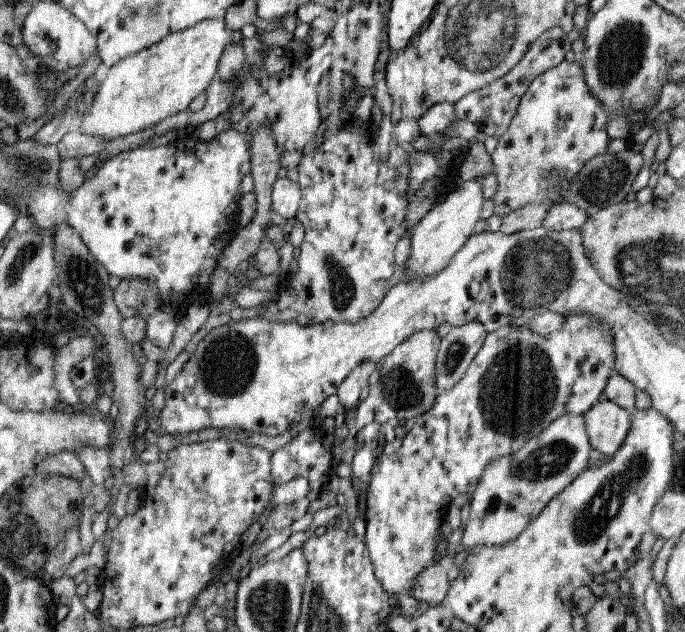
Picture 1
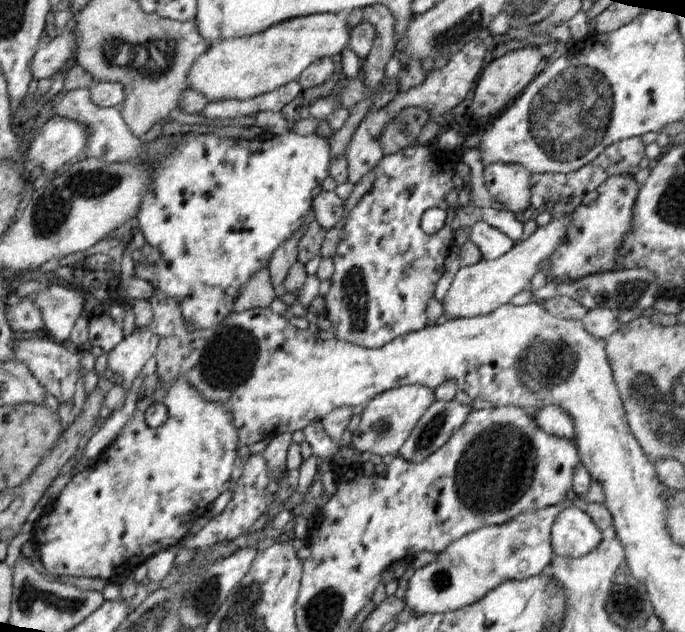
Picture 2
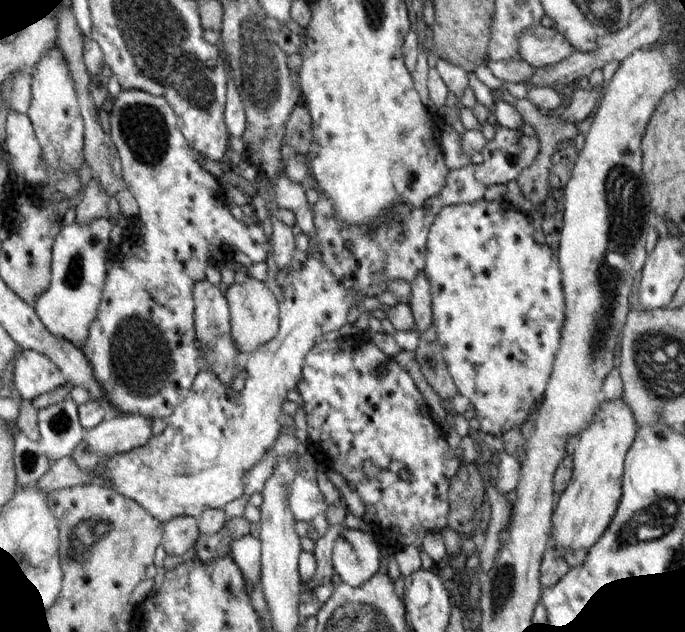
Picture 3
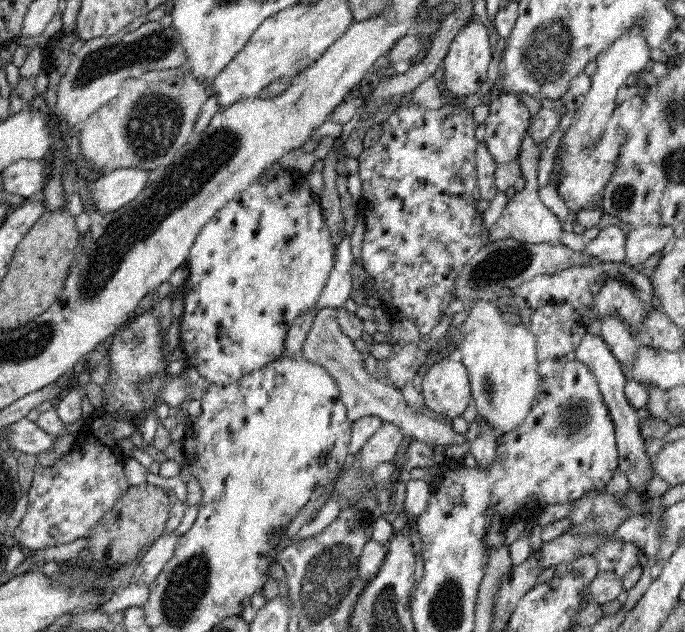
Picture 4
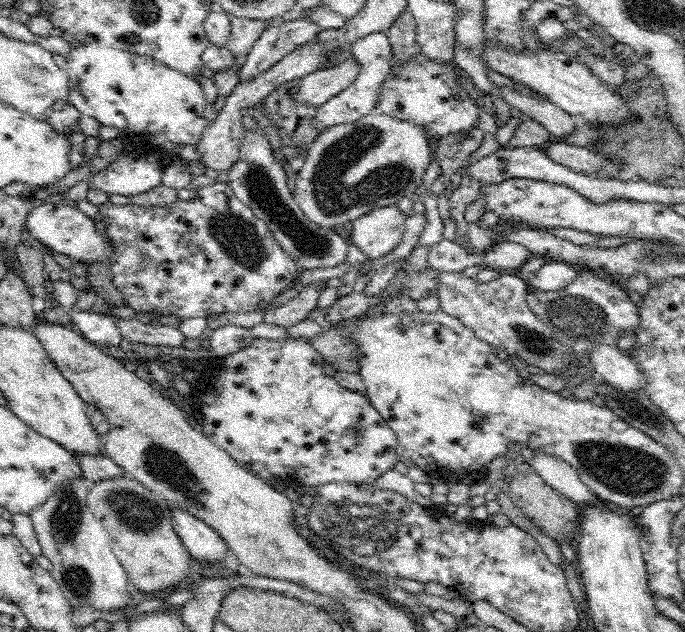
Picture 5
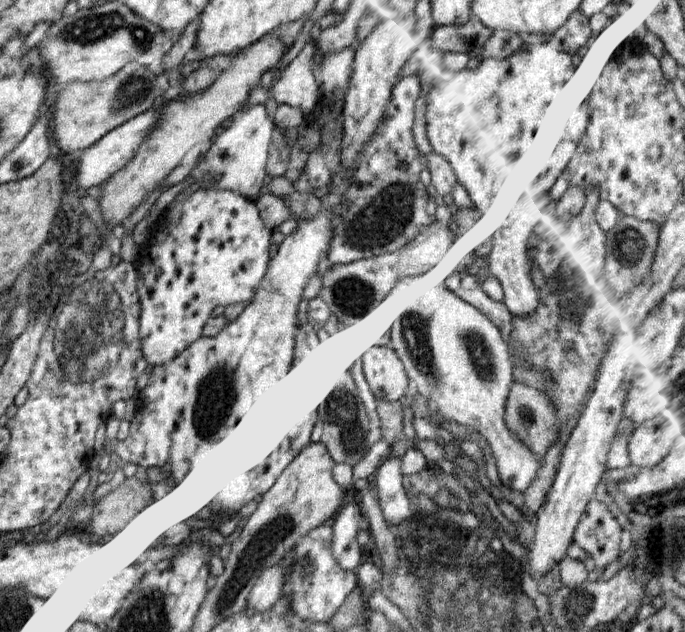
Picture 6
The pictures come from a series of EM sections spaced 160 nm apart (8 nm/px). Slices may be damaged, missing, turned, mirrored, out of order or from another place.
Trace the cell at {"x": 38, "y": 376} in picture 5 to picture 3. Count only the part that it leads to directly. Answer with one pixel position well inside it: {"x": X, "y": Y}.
{"x": 580, "y": 516}

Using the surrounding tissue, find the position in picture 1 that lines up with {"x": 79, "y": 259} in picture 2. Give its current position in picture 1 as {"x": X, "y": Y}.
{"x": 66, "y": 315}

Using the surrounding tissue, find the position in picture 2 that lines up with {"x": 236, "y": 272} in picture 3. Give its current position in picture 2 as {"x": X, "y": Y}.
{"x": 378, "y": 454}

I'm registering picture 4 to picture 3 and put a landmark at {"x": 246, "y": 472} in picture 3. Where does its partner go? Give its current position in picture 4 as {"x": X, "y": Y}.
{"x": 539, "y": 262}

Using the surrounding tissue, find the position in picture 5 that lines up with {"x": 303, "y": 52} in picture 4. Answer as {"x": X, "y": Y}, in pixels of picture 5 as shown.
{"x": 62, "y": 400}

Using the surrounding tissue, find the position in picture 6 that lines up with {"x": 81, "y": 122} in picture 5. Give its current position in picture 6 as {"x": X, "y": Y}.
{"x": 478, "y": 55}

